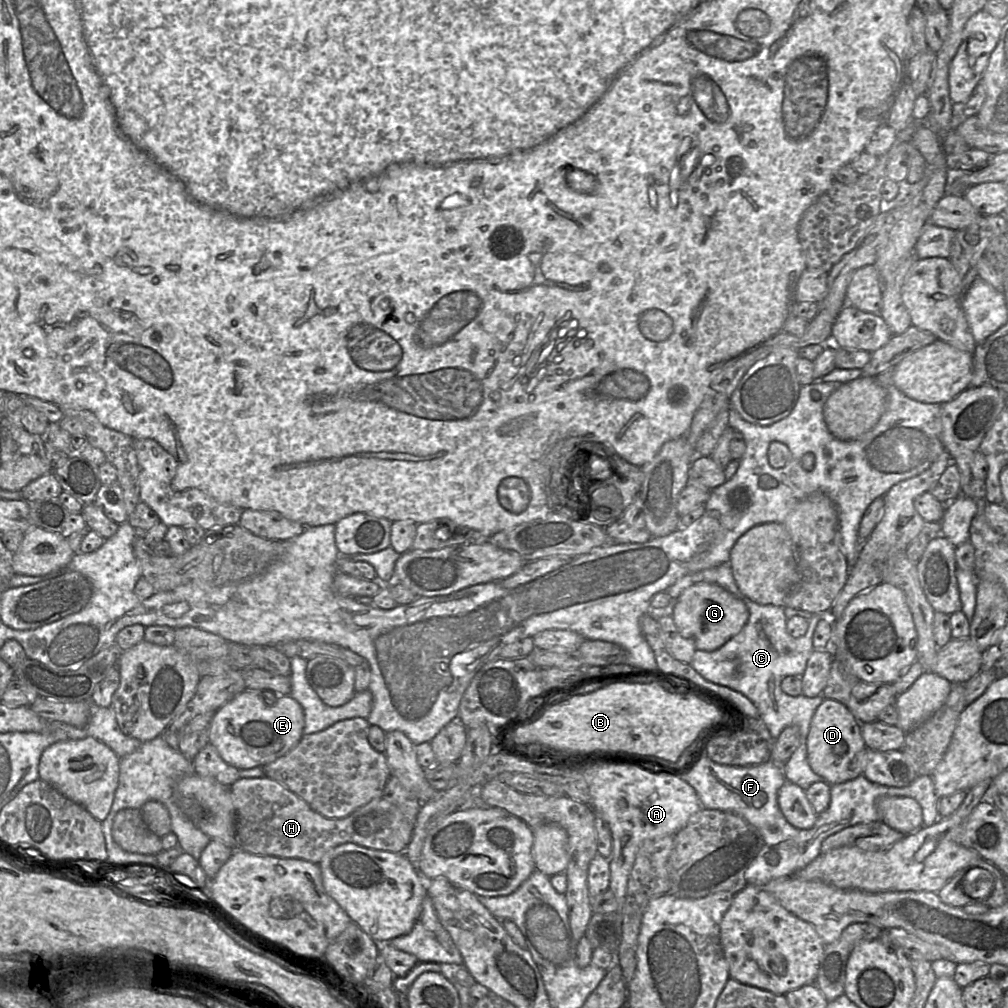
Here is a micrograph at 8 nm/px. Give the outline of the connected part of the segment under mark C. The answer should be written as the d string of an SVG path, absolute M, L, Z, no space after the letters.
M729 563L685 575L665 592L674 601L685 589L699 582L717 584L741 599L749 609L749 619L742 630L719 649L712 652L696 650L690 665L706 680L740 692L751 700L773 739L777 739L786 727L798 726L800 745L783 766L786 781L796 784L804 791L813 783L823 781L823 778L815 774L808 763L806 746L810 723L816 709L823 702L823 695L814 698L802 694L792 697L782 691L781 681L786 676L803 676L807 661L814 651L813 635L817 624L824 616L828 617L828 614L813 614L807 632L802 637L792 637L787 632L788 619L784 607L760 605L744 596L736 584Z

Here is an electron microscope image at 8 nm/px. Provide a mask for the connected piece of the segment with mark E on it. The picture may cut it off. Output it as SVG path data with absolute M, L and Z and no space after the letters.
M246 689L215 711L209 730L209 743L226 763L238 769L263 767L287 754L304 736L305 720L301 705L289 695L271 692L276 696L274 704L267 704L262 692Z

